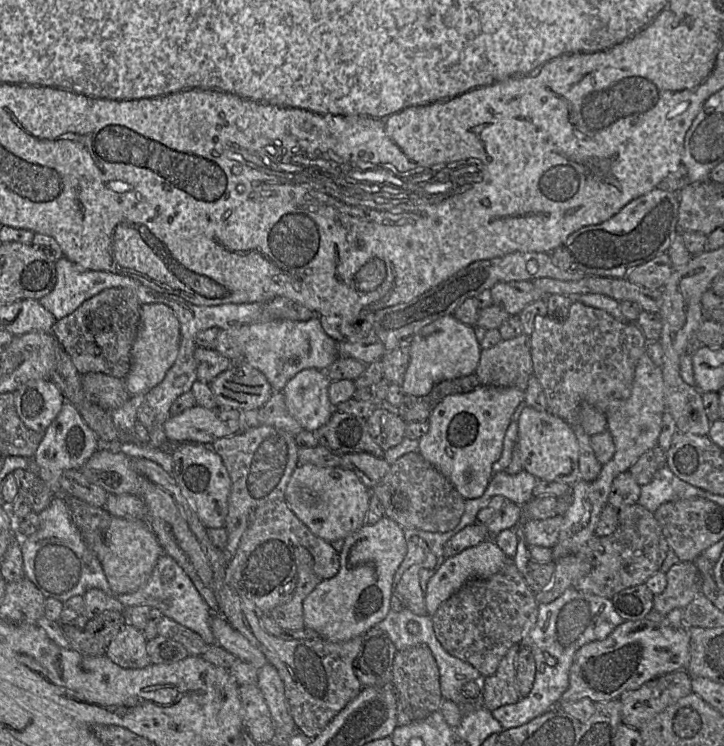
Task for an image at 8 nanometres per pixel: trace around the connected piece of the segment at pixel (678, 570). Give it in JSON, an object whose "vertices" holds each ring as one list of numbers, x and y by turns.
{"vertices":[[692,561,679,562,667,572,665,590,655,595,654,609,663,616,674,609,684,609,701,594,702,575]]}

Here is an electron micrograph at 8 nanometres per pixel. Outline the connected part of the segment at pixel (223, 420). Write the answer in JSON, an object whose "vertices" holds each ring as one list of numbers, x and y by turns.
{"vertices":[[196,405,170,418,164,433,172,443,201,443,206,446,217,439,233,436,241,431,241,412,233,409,207,409]]}

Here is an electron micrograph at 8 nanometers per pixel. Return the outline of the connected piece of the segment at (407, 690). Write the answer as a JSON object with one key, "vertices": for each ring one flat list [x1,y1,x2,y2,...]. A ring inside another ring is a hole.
{"vertices":[[415,645,404,651,397,652,393,664,393,674,398,726,424,719,439,709,439,706,444,701,440,690,439,669,427,646]]}

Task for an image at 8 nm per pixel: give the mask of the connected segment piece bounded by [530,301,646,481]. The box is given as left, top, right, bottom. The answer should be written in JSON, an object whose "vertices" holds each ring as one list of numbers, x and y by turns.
{"vertices":[[574,301,563,321,537,315,530,342,533,375,543,388,548,411,571,426,579,444,581,479,593,481,603,464,595,457,590,436,579,423,579,407,586,402,606,413,613,401,629,397,646,339,634,322,620,322,602,309]]}

